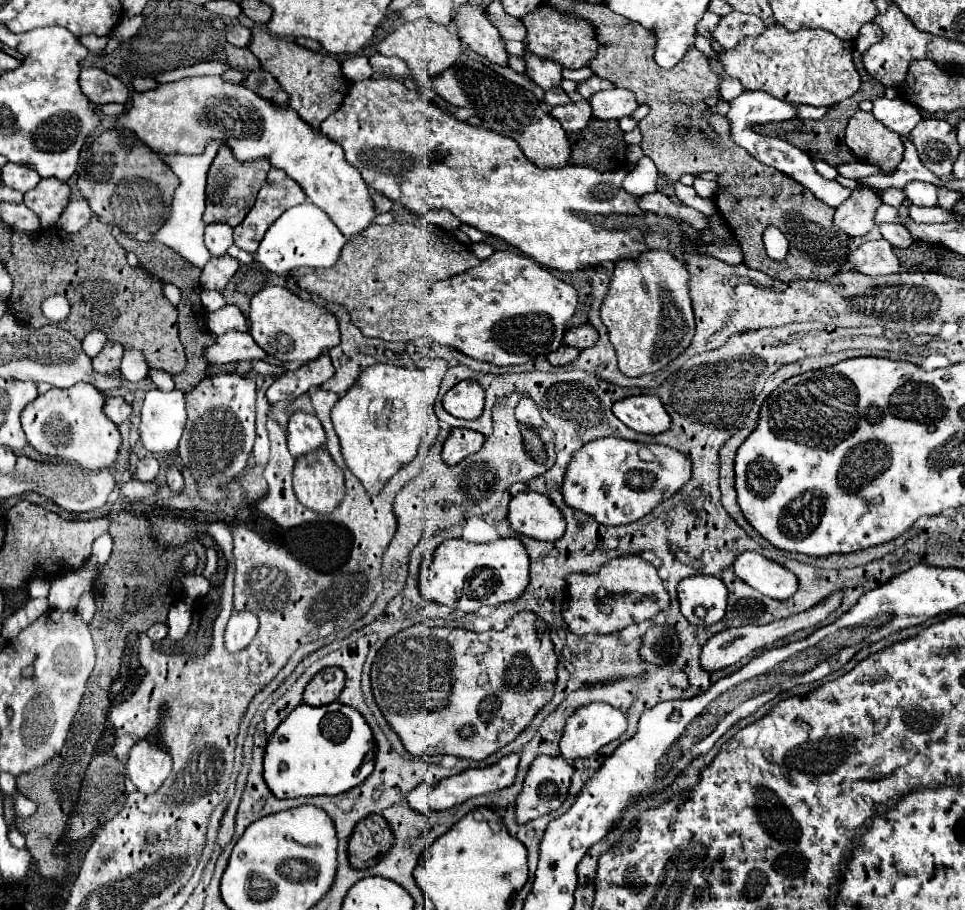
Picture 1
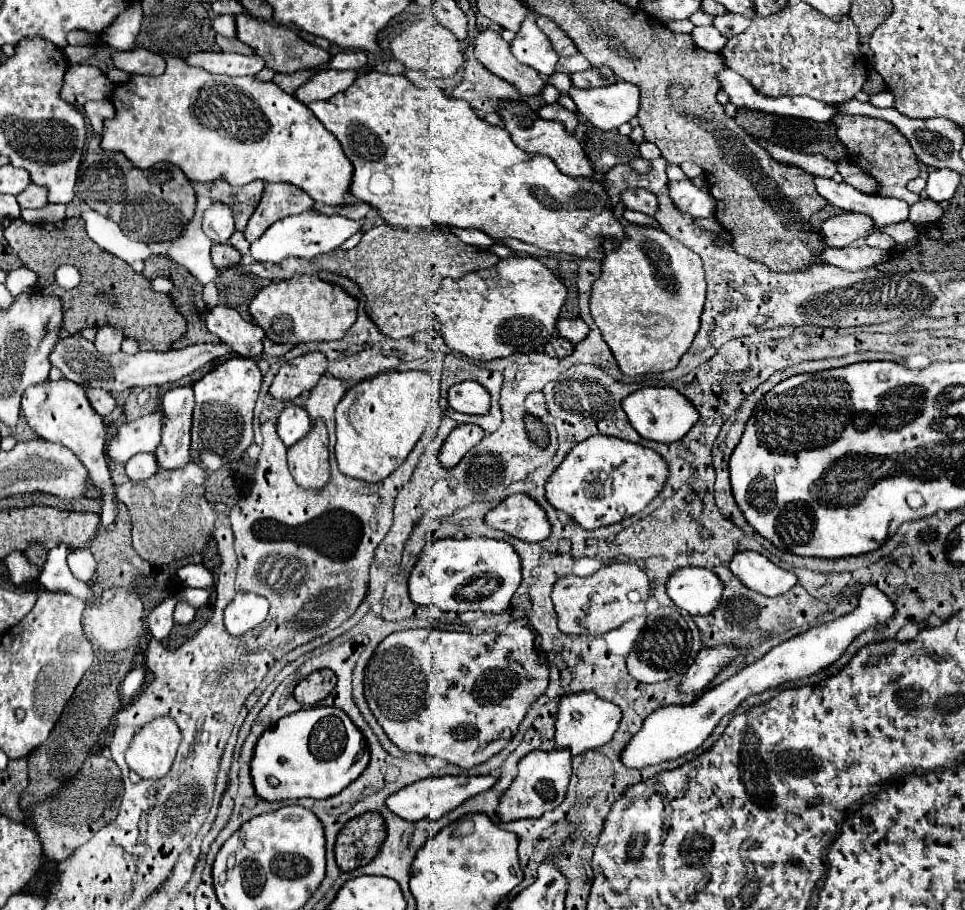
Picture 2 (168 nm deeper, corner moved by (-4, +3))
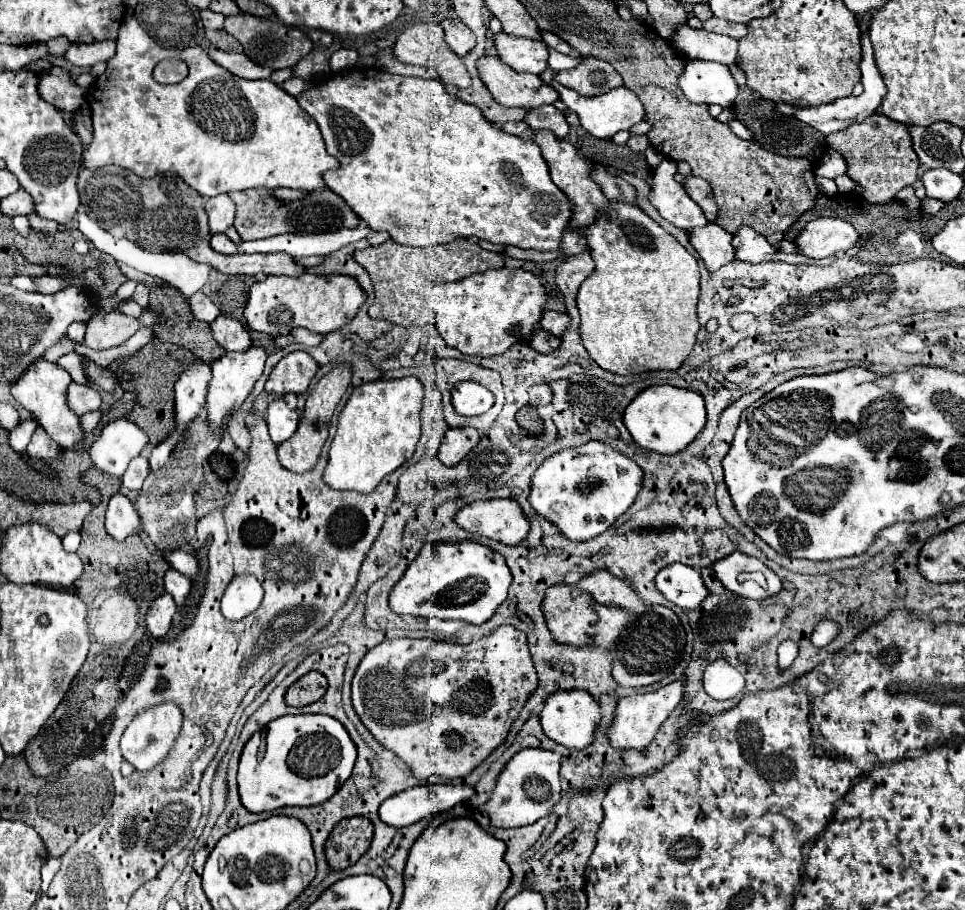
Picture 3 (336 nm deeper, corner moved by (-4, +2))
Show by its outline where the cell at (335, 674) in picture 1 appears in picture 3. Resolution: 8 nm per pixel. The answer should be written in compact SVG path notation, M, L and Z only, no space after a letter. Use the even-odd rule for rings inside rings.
M311 671L289 687L285 701L291 707L303 707L321 699L325 691L327 691L327 679L319 671Z

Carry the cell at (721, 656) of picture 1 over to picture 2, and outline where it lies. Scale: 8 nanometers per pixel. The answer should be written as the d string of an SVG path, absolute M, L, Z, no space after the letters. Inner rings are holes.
M729 646L699 650L695 662L687 670L687 674L681 678L679 690L685 694L699 694L717 676L717 672L725 664L729 664L735 656L737 656L737 650Z

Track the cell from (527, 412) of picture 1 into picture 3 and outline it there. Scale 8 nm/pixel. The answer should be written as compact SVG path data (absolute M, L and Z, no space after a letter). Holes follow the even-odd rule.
M543 383L543 385L533 385L529 389L529 397L531 397L531 401L529 401L531 407L541 407L541 405L549 405L551 403L553 393L551 393L549 385Z

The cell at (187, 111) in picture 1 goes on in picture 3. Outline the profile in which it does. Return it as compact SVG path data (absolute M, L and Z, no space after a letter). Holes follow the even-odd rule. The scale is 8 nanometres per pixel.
M133 15L125 17L125 21L119 27L119 37L117 37L117 53L115 57L107 63L107 71L89 87L87 91L87 103L91 107L91 119L93 119L93 141L85 151L83 157L83 165L89 169L99 169L103 165L119 165L125 167L129 171L133 171L139 177L153 177L155 173L177 173L179 177L183 177L195 191L199 191L205 197L213 197L213 195L221 195L221 193L229 193L229 191L245 191L245 189L253 189L253 187L267 187L267 189L277 189L277 187L289 187L289 189L301 189L305 193L315 193L325 189L323 183L323 173L329 169L339 169L339 161L327 153L325 149L325 141L313 121L313 117L309 117L299 105L297 99L291 97L289 93L285 93L279 85L275 85L273 81L267 79L259 79L259 81L247 81L247 79L237 79L235 75L231 75L229 71L225 71L223 67L215 65L207 51L203 51L201 47L187 47L187 49L163 49L159 47L137 23L137 19ZM163 59L181 59L187 63L189 67L189 75L177 83L177 85L161 85L153 79L153 67L163 61Z

